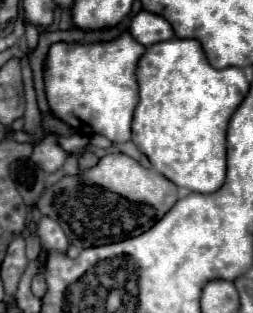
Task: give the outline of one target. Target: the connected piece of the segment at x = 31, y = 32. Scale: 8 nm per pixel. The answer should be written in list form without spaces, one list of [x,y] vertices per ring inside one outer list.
[[[26,24],[25,31],[25,37],[29,47],[29,53],[31,53],[36,49],[38,45],[40,30],[38,27],[34,25]]]

